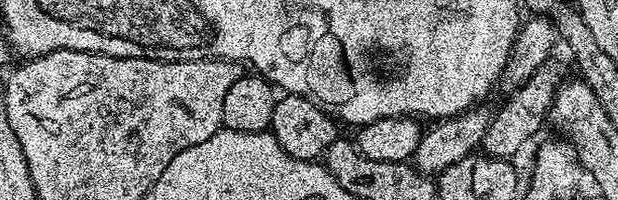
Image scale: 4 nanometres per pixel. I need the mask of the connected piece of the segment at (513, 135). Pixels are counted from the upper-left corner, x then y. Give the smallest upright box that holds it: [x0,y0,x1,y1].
[481,58,563,159]

